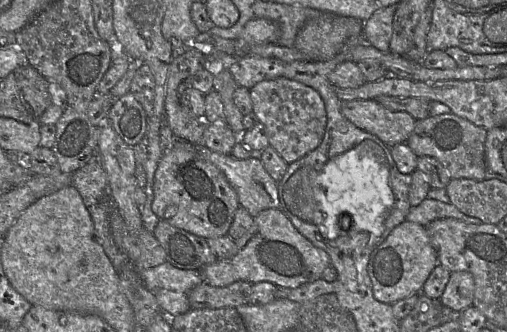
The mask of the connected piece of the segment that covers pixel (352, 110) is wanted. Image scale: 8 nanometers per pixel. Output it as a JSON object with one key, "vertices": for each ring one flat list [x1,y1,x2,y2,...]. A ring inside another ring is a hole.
{"vertices":[[375,99,342,101,341,112,355,126,375,135,390,147,398,143,406,143,417,122,409,113,387,109]]}

